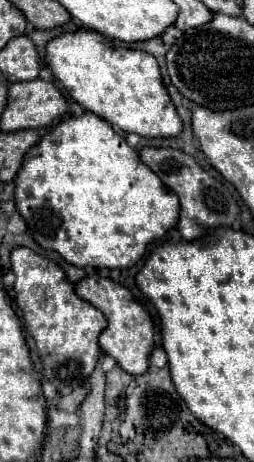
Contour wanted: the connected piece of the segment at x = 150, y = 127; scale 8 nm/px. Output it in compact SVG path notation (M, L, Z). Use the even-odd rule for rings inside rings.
M78 28L74 32L62 32L46 44L46 64L72 100L76 100L88 112L94 112L106 122L110 122L114 128L122 132L134 132L146 138L170 138L180 134L182 120L176 114L174 104L162 84L158 62L146 52L114 46L106 36L96 30Z

